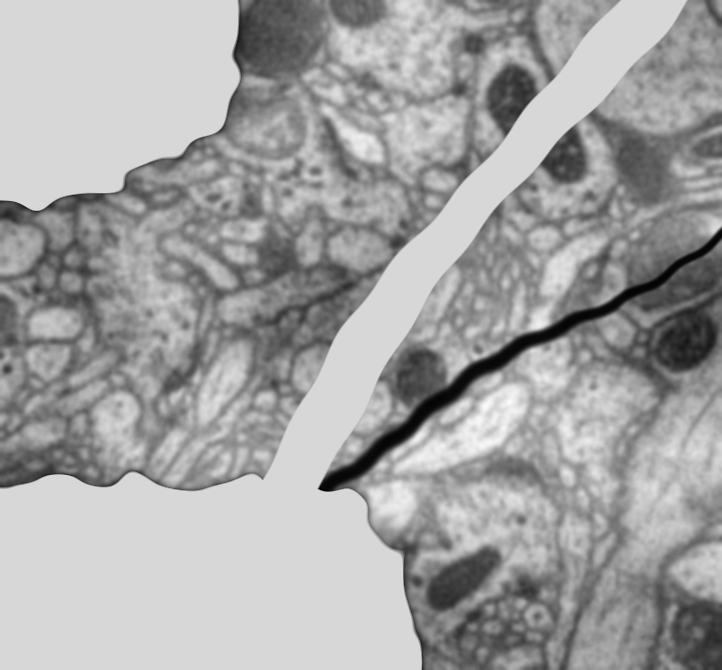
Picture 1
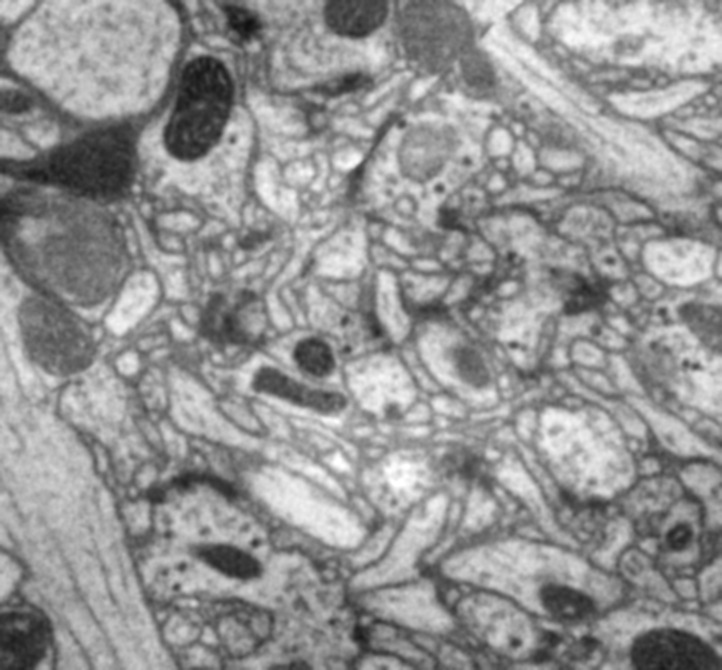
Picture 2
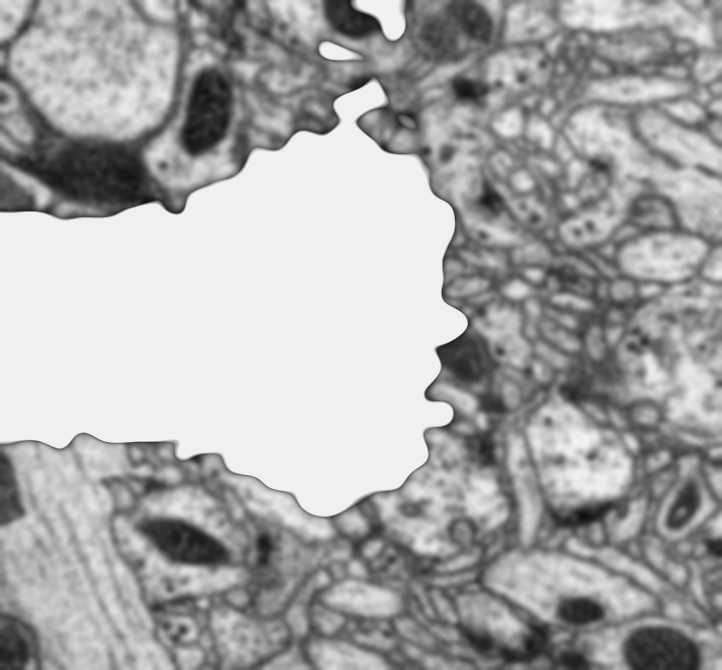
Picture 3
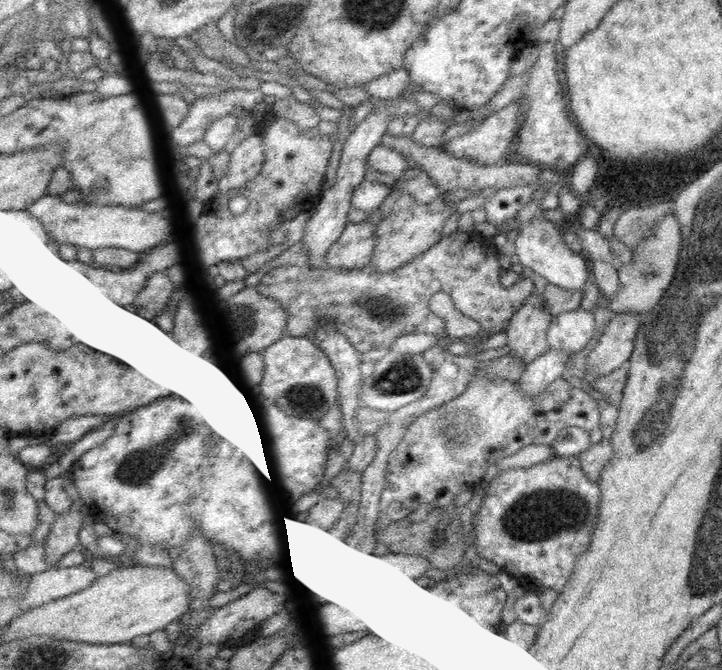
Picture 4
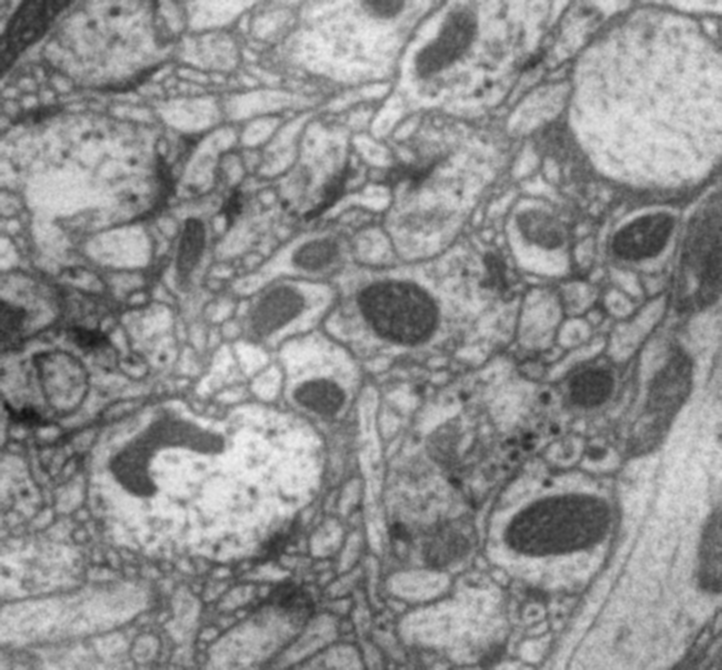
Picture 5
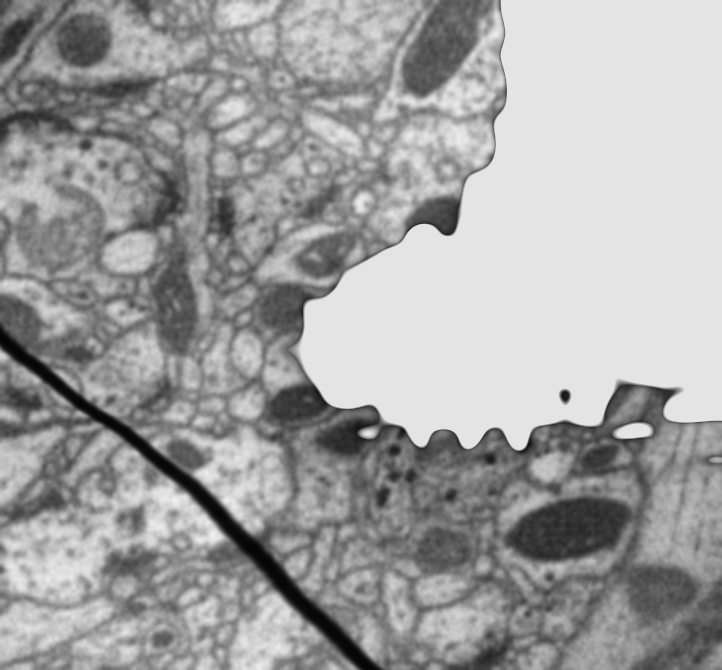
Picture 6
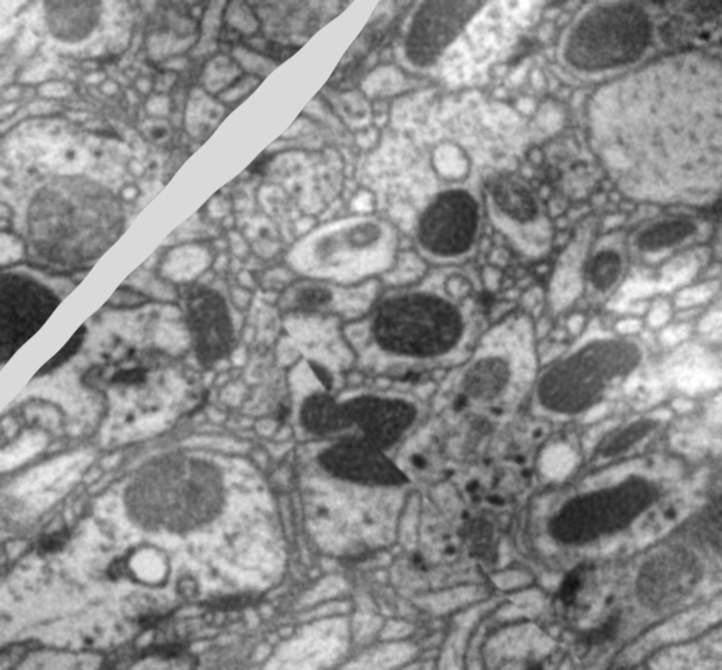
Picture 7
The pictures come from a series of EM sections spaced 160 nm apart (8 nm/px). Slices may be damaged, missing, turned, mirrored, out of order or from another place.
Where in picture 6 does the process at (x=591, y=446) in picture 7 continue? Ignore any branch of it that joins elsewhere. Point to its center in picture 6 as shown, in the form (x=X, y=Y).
(x=624, y=418)

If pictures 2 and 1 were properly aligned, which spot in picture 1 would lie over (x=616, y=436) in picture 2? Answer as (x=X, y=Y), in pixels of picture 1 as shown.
(x=98, y=436)

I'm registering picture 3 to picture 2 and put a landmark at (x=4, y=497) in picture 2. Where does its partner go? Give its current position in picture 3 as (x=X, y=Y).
(x=30, y=480)

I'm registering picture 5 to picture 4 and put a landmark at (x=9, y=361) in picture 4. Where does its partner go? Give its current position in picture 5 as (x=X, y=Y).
(x=9, y=346)

